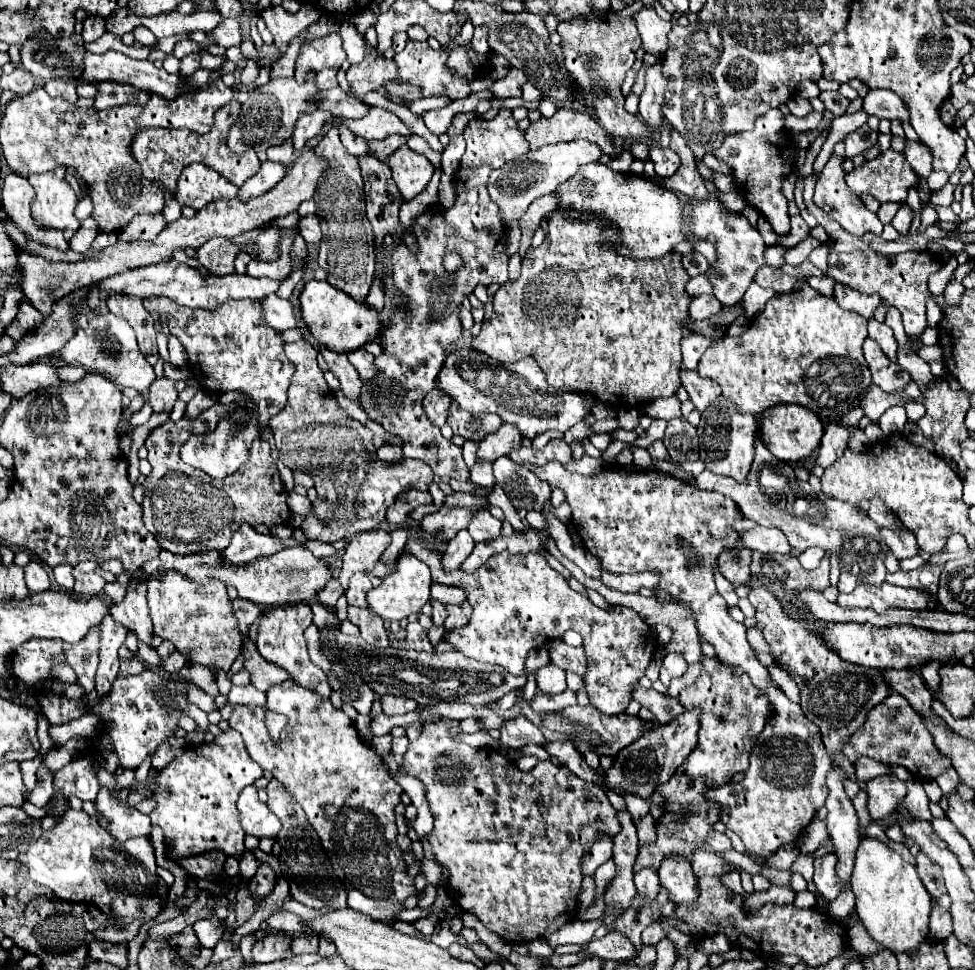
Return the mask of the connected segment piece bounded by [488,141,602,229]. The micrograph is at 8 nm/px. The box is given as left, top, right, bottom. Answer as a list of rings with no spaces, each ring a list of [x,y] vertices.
[[[566,141],[566,143],[546,145],[538,151],[530,151],[526,155],[528,161],[524,159],[524,161],[506,163],[500,169],[492,171],[490,181],[488,181],[488,193],[490,193],[492,201],[500,207],[502,223],[506,223],[506,229],[510,229],[512,223],[516,223],[526,213],[528,205],[534,199],[552,193],[560,183],[570,179],[570,175],[574,175],[574,171],[578,171],[580,165],[592,163],[600,155],[602,155],[602,151],[598,149],[598,145],[594,145],[590,141]]]

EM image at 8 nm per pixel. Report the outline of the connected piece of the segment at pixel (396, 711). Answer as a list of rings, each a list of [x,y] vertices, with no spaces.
[[[382,695],[380,703],[382,703],[382,713],[384,715],[404,715],[404,713],[410,713],[418,707],[414,699],[394,697],[394,695]]]

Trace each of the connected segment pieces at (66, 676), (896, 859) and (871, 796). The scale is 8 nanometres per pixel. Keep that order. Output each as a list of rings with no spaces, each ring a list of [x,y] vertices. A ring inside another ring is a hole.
[[[56,665],[54,667],[54,679],[66,681],[66,683],[74,683],[76,681],[74,679],[74,673],[72,673],[72,669],[68,665]]]
[[[866,837],[856,851],[852,873],[852,891],[856,895],[856,913],[868,935],[892,953],[914,953],[928,939],[932,897],[924,889],[916,869],[896,851],[878,839]]]
[[[880,775],[868,781],[868,811],[874,821],[896,811],[898,803],[906,797],[906,785],[896,775]]]

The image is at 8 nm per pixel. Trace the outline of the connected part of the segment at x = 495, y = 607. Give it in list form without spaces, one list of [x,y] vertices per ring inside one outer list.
[[[410,539],[398,557],[410,553],[410,545],[420,547],[420,551],[414,555],[432,567],[434,583],[464,589],[470,605],[474,607],[468,625],[446,633],[444,637],[444,641],[454,645],[456,651],[478,661],[500,665],[512,675],[526,675],[524,665],[528,659],[528,649],[534,649],[534,645],[544,643],[546,639],[562,637],[568,629],[574,629],[582,635],[584,651],[588,655],[588,673],[584,675],[584,683],[592,705],[608,715],[626,713],[632,701],[630,691],[644,677],[644,671],[652,661],[650,627],[640,621],[632,609],[598,609],[588,597],[570,589],[568,581],[550,567],[542,554],[510,555],[504,551],[492,555],[474,571],[474,575],[470,575],[462,573],[460,569],[452,573],[442,571],[442,553],[432,545],[426,547],[426,541],[422,539]]]

